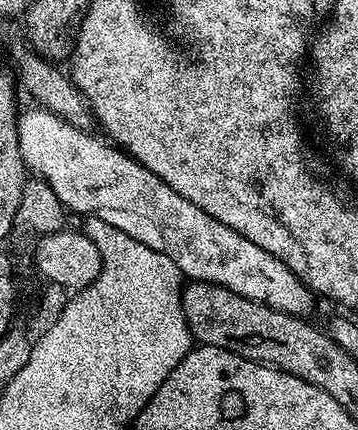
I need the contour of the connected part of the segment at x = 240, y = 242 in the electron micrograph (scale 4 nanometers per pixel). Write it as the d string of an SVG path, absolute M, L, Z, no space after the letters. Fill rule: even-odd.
M36 105L33 108L33 111L28 111L25 115L23 112L16 124L22 161L33 176L39 176L49 183L61 205L73 216L76 214L79 217L106 221L106 225L122 229L122 233L134 237L134 241L142 241L142 245L150 245L150 249L170 257L174 265L178 265L185 280L225 287L230 289L230 293L238 293L250 301L265 303L288 315L311 316L314 293L297 275L290 273L290 269L286 269L286 265L282 265L278 257L266 253L266 249L258 249L254 241L246 241L246 237L242 237L242 233L234 233L230 225L214 221L210 213L198 209L194 201L186 201L186 197L174 193L174 189L170 189L170 185L166 185L162 177L150 173L150 169L143 167L127 151L113 145L107 138L99 139L91 130L75 128L42 106Z

